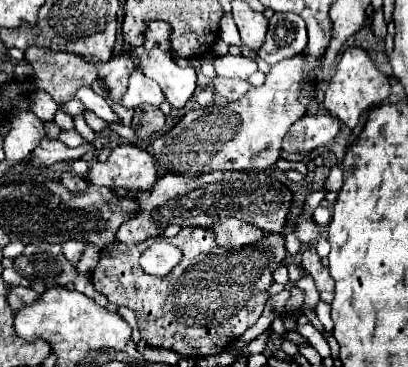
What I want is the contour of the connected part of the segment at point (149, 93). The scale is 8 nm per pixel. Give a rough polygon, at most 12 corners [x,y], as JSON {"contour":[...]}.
{"contour":[[132,55],[136,71],[120,105],[142,103],[160,107],[164,95],[154,81],[146,81],[140,57]]}

